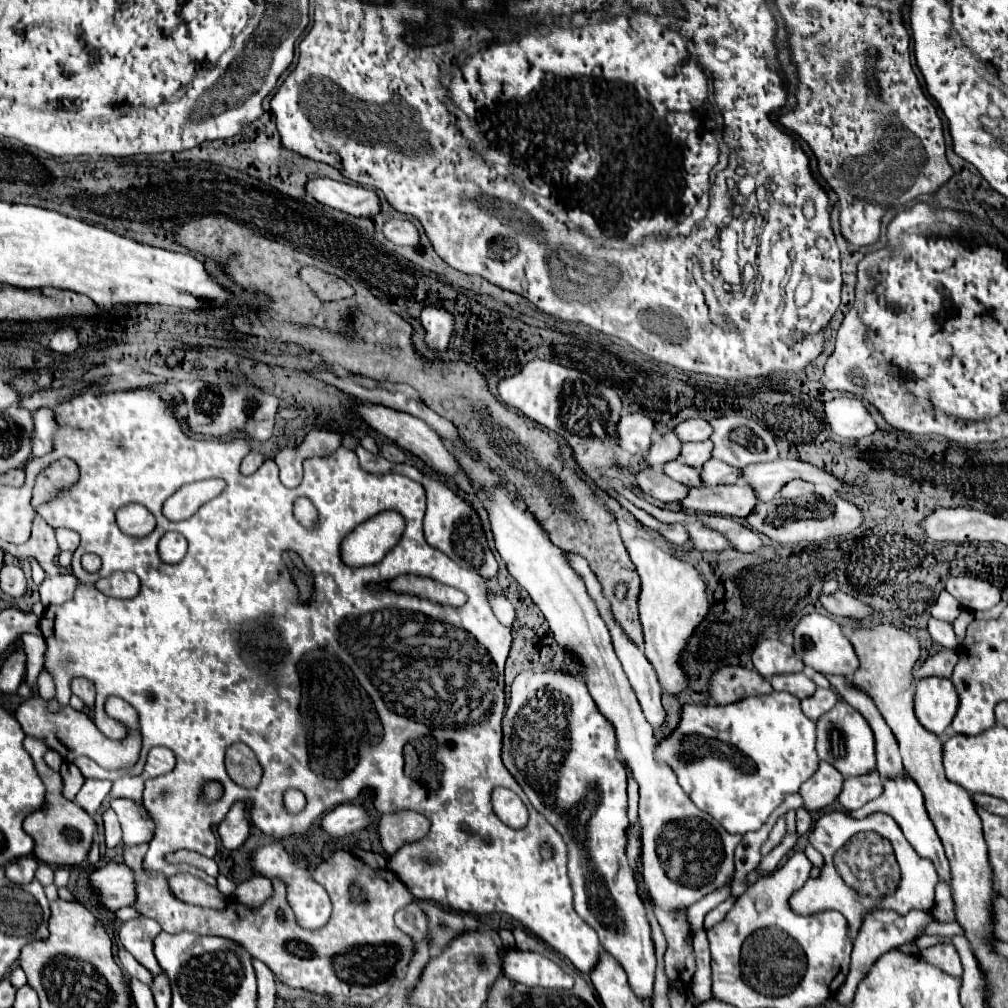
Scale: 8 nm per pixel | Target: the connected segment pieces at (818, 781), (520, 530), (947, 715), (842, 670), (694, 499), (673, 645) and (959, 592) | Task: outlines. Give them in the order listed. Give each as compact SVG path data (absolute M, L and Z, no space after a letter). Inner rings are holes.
M822 761L816 773L806 783L802 783L798 791L804 799L804 809L810 813L818 813L830 807L842 791L842 785L844 777L832 765L826 765L826 761Z
M364 403L356 411L368 425L372 425L372 429L386 435L400 449L406 449L420 457L426 465L430 465L430 469L454 481L460 491L480 497L490 517L490 529L494 535L496 549L502 561L506 563L508 573L528 591L532 601L544 613L560 649L566 649L566 653L572 653L582 663L580 675L600 713L614 725L622 763L626 763L632 769L632 775L640 785L638 817L642 821L642 873L650 889L650 895L656 903L654 915L660 921L668 941L664 965L670 987L688 989L694 975L694 953L692 947L686 945L688 923L676 911L696 903L700 897L704 897L706 893L714 891L730 879L730 875L734 873L734 849L742 837L730 835L708 813L700 811L682 791L670 767L656 765L652 757L656 745L654 729L646 721L638 705L638 699L630 687L630 681L612 649L606 623L602 621L594 601L588 597L580 577L568 567L566 559L562 557L562 551L548 541L548 537L538 529L534 519L526 511L516 507L504 489L486 489L482 485L472 483L464 469L458 465L456 457L444 445L444 441L424 421L410 417L408 413L400 413L372 403Z
M926 677L916 683L914 705L920 725L924 725L926 731L942 737L956 715L958 695L950 679Z
M818 613L806 615L794 627L792 635L794 635L794 643L792 643L794 653L804 661L806 667L812 667L814 671L818 671L822 675L840 675L840 677L850 679L860 665L858 655L854 653L854 647L844 637L838 623L830 617L824 617L824 615L818 615Z
M716 485L716 487L692 487L680 505L694 513L712 513L728 517L746 517L754 505L756 495L748 485Z
M636 537L630 539L626 547L640 575L638 611L644 629L644 655L654 665L662 689L670 695L676 695L686 687L686 675L678 665L680 651L684 649L686 639L692 635L696 625L708 613L708 601L704 593L706 585L692 565L676 559L672 553L666 553L650 539Z
M965 574L948 579L946 589L970 611L986 611L1000 603L998 587L973 575Z

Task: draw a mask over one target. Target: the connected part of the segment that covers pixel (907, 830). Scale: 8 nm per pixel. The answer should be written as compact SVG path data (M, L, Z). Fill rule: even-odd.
M910 777L886 781L886 783L884 783L884 793L882 793L878 799L870 801L868 805L864 805L864 807L858 809L858 811L850 811L848 815L854 817L854 819L862 819L862 817L866 817L866 815L870 815L870 813L876 813L876 811L882 811L882 813L894 817L894 821L900 825L902 833L906 835L908 843L920 853L920 857L926 857L926 859L930 859L930 861L936 865L936 871L938 871L940 881L950 883L950 865L948 865L948 861L946 861L944 845L942 845L942 841L940 841L940 837L938 837L938 833L936 833L936 829L934 829L934 825L932 825L932 821L930 821L930 817L928 817L928 813L926 813L924 799L922 799L922 793L920 793L918 785L916 785Z

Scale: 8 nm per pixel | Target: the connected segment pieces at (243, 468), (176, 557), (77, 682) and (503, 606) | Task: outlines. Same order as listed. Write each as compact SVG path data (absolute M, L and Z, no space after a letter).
M250 451L244 459L242 459L242 465L240 465L240 473L242 475L252 475L260 465L262 465L262 461L264 461L264 457L260 455L260 453L256 453L256 451Z
M166 533L158 544L158 552L165 563L178 563L184 559L188 549L188 541L180 533Z
M78 677L78 679L74 679L74 681L72 681L70 689L72 689L72 693L74 693L74 695L78 695L78 697L88 705L88 707L92 707L92 705L94 705L96 689L94 689L94 683L92 683L92 681L86 681L84 677Z
M490 595L490 607L494 611L494 615L504 623L504 625L512 625L514 621L514 607L508 603L506 597L502 595Z

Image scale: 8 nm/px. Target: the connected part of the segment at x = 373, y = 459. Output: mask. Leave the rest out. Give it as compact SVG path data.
M356 447L356 455L358 455L358 461L360 461L360 467L368 473L374 473L374 475L380 475L380 473L388 473L392 469L392 463L388 463L384 457L380 455L372 455L368 453L364 447Z

